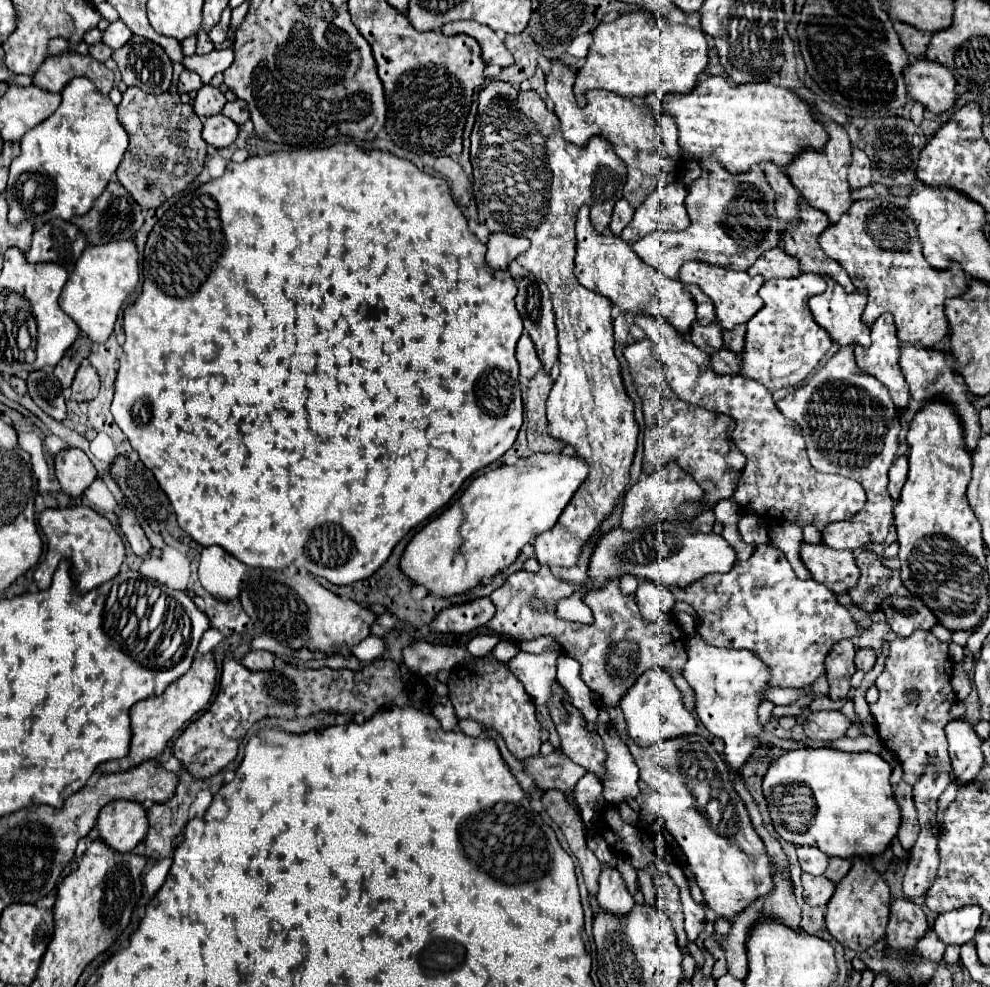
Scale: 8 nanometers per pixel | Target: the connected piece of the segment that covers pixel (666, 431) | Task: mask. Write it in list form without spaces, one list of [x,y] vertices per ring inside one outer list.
[[[648,338],[638,340],[624,348],[624,358],[628,360],[628,372],[636,386],[636,394],[642,400],[646,434],[644,434],[644,462],[642,472],[654,474],[662,470],[666,464],[676,462],[684,472],[690,472],[700,488],[704,490],[704,506],[716,506],[720,500],[732,498],[738,486],[738,474],[728,470],[728,454],[732,450],[732,426],[734,422],[718,412],[704,410],[700,406],[692,406],[676,394],[672,394],[660,364],[654,356],[652,342]]]

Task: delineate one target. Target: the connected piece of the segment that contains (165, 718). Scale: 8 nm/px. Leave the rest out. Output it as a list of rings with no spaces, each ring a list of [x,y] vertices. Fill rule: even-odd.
[[[208,652],[208,654],[196,654],[194,656],[194,662],[190,666],[190,670],[180,676],[176,682],[172,682],[164,694],[160,696],[150,696],[146,700],[140,700],[132,706],[130,710],[130,718],[132,718],[132,746],[130,746],[130,754],[122,760],[110,760],[106,764],[102,764],[98,768],[98,774],[102,772],[108,772],[108,770],[130,770],[146,760],[154,760],[158,758],[168,740],[174,736],[174,732],[178,732],[180,728],[184,728],[198,712],[202,712],[212,694],[214,694],[214,686],[216,686],[216,674],[218,674],[218,668],[216,668],[216,662],[214,662],[214,656]]]

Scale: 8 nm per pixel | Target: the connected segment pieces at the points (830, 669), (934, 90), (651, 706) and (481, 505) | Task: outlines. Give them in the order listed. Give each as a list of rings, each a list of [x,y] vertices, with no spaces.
[[[844,640],[844,642],[838,642],[836,646],[832,646],[830,654],[826,656],[826,678],[830,684],[828,696],[832,700],[846,698],[846,694],[850,690],[850,678],[856,670],[854,652],[856,650],[854,650],[852,640]]]
[[[938,62],[910,64],[904,72],[904,80],[910,98],[934,114],[942,114],[956,104],[956,80],[952,72]]]
[[[648,670],[646,674],[642,674],[642,678],[638,678],[638,682],[620,700],[620,708],[626,720],[628,736],[642,748],[696,732],[696,722],[692,714],[684,708],[682,694],[674,686],[668,672],[662,670]]]
[[[532,454],[528,458],[520,458],[512,466],[500,466],[496,470],[476,476],[468,484],[460,500],[456,500],[448,510],[430,520],[410,538],[400,558],[402,574],[410,578],[412,584],[424,586],[430,594],[440,598],[472,590],[486,578],[492,578],[500,570],[508,568],[518,558],[524,544],[532,544],[538,534],[550,530],[586,476],[586,462],[580,462],[580,458],[576,456],[564,454]]]

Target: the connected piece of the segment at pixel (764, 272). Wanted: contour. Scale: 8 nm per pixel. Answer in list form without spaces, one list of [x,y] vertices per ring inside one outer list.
[[[774,248],[768,254],[762,254],[750,268],[750,276],[764,276],[766,280],[772,278],[796,278],[800,274],[796,258],[788,258],[782,248]]]

